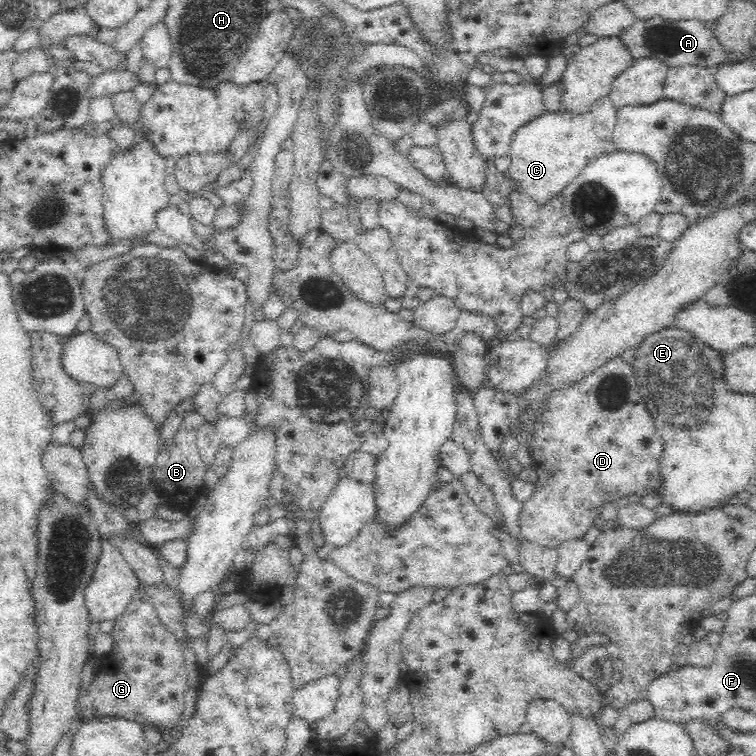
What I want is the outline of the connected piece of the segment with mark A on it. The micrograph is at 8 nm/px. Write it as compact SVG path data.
M653 16L648 20L637 20L632 26L618 31L620 40L627 45L634 59L655 58L668 67L682 64L700 65L704 68L716 68L726 62L726 53L705 23L696 19L672 21L661 16Z

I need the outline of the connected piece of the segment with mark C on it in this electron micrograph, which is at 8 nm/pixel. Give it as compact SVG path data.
M546 112L513 134L511 141L511 166L505 177L520 191L524 190L538 204L560 196L562 190L582 172L584 164L596 160L604 152L604 142L594 132L594 114L568 114Z

